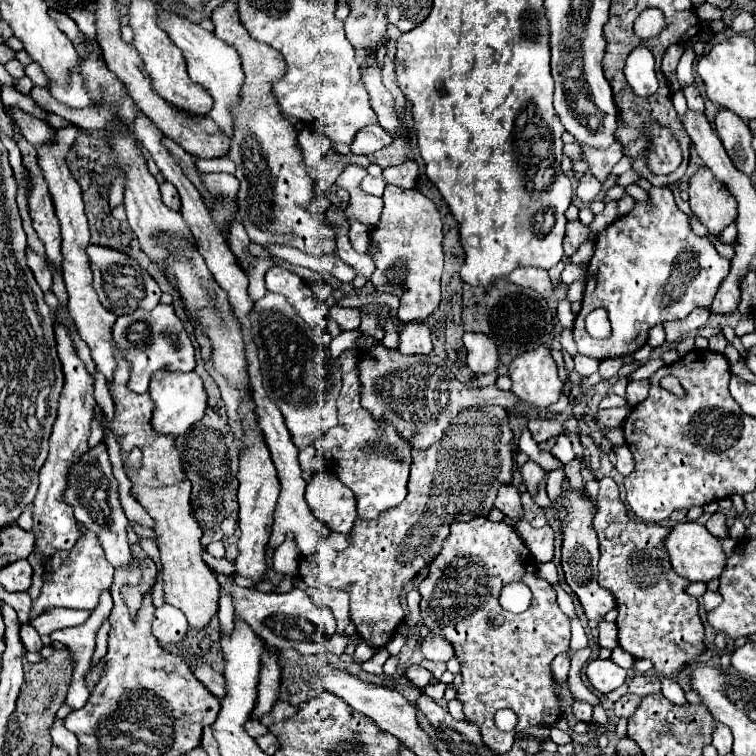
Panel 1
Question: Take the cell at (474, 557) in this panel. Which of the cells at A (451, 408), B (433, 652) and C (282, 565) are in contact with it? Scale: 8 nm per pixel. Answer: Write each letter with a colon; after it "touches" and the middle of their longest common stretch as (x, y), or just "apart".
A: apart
B: touches (445, 640)
C: apart

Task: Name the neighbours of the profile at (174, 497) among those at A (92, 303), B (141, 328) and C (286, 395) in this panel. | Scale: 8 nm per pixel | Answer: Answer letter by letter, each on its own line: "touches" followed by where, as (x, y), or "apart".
A: touches (115, 362)
B: touches (130, 371)
C: apart

